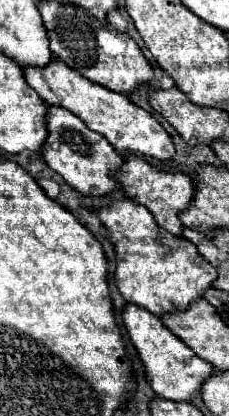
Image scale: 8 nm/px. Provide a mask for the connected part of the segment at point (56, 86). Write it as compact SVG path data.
M54 59L52 65L44 69L24 69L24 77L28 85L48 103L56 107L64 107L76 117L84 121L84 125L100 135L104 135L110 145L118 153L140 153L144 157L154 159L172 159L176 155L172 137L162 129L162 125L142 107L134 105L126 95L104 89L86 77L80 77L74 69L70 69L64 61Z

